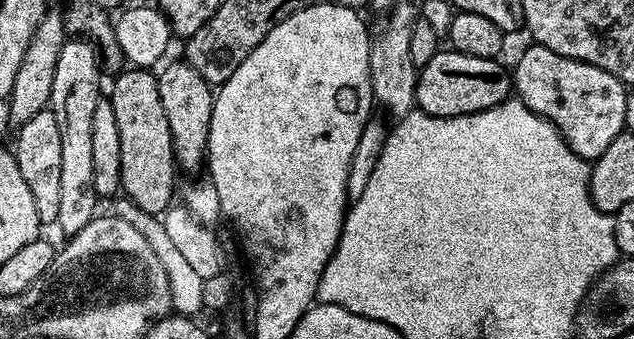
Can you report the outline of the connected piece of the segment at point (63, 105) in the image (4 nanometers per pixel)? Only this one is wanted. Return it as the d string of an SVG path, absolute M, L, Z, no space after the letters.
M82 39L64 40L61 55L57 55L57 71L53 71L53 91L49 107L57 119L57 128L61 130L61 184L60 203L55 225L63 228L67 235L81 231L97 216L97 198L93 187L93 115L97 111L97 103L101 100L99 93L99 73L101 61L97 50L90 41Z

